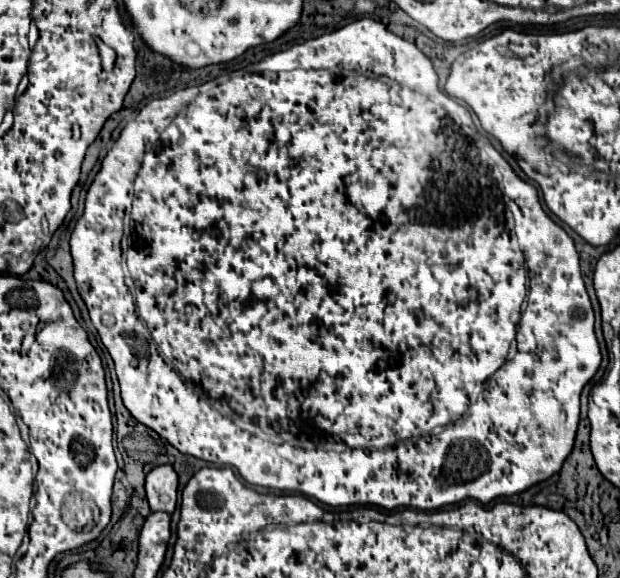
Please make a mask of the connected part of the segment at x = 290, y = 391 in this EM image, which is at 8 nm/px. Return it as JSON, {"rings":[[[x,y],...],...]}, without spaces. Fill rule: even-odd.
{"rings":[[[360,19],[360,21],[354,21],[338,31],[326,33],[318,39],[293,45],[292,49],[268,56],[258,63],[252,71],[232,73],[232,75],[226,75],[222,79],[213,80],[210,80],[210,83],[206,83],[206,85],[183,87],[182,90],[178,89],[168,97],[152,99],[154,103],[148,101],[139,111],[138,117],[128,123],[124,133],[118,137],[118,141],[112,145],[112,149],[108,151],[108,155],[102,161],[102,169],[98,171],[98,175],[94,177],[94,181],[88,189],[84,215],[78,219],[78,225],[76,225],[72,239],[70,239],[70,251],[74,257],[74,279],[78,285],[78,293],[82,295],[82,299],[88,307],[90,319],[92,319],[96,331],[100,333],[104,347],[108,349],[108,353],[114,359],[116,375],[118,375],[120,391],[122,391],[122,401],[128,407],[128,411],[140,423],[154,429],[162,439],[166,439],[168,443],[172,443],[178,451],[182,451],[186,455],[192,455],[192,457],[198,457],[198,459],[204,459],[204,461],[210,461],[216,465],[232,465],[238,469],[238,473],[250,485],[262,485],[262,487],[270,487],[276,491],[288,491],[288,493],[298,491],[298,493],[302,493],[306,497],[314,497],[320,503],[326,503],[330,507],[378,505],[384,509],[414,507],[420,511],[434,511],[434,509],[440,509],[446,505],[460,503],[468,497],[478,499],[482,503],[488,503],[490,499],[500,497],[500,495],[514,495],[514,493],[526,491],[534,483],[544,481],[544,479],[552,477],[556,471],[560,471],[564,459],[570,455],[572,445],[574,445],[574,437],[576,437],[576,429],[578,429],[578,421],[580,421],[580,393],[582,393],[584,385],[596,375],[600,361],[602,361],[602,353],[600,353],[600,347],[598,347],[598,341],[594,335],[594,311],[592,311],[592,305],[590,305],[590,299],[588,299],[582,275],[580,275],[578,253],[576,253],[576,247],[574,247],[574,241],[570,239],[570,235],[544,213],[544,209],[538,201],[538,191],[530,183],[522,181],[516,173],[512,173],[512,167],[492,147],[488,137],[480,135],[478,129],[472,125],[472,117],[470,117],[468,109],[460,107],[452,97],[446,97],[438,89],[438,77],[432,69],[430,59],[414,43],[408,43],[406,39],[388,31],[380,21]],[[158,99],[172,99],[174,101],[172,119],[164,115],[166,109],[160,103],[156,103]],[[152,139],[158,139],[158,141],[148,147],[146,155],[142,155],[142,151],[146,149],[146,145]],[[131,207],[132,231],[130,231],[130,241],[128,241],[130,247],[126,253],[126,263],[128,263],[128,271],[130,271],[132,279],[136,281],[136,299],[130,293],[130,289],[126,287],[124,273],[122,273],[121,241],[124,234],[124,215]],[[524,269],[528,271],[528,301],[526,301],[526,309],[520,317],[520,305],[526,297],[526,285],[524,285],[526,271]],[[514,335],[516,335],[516,351],[512,357],[508,357],[508,347],[510,347]],[[542,349],[546,349],[546,381],[542,381]]]}

